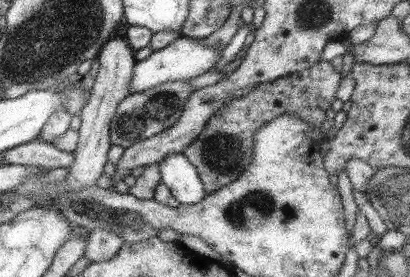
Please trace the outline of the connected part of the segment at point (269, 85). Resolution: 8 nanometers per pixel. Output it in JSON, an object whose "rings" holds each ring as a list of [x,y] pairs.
{"rings":[[[320,60],[308,69],[260,84],[234,103],[220,108],[207,122],[201,135],[181,151],[196,166],[205,192],[211,194],[230,185],[251,167],[255,155],[255,133],[269,121],[289,113],[308,125],[321,126],[322,121],[326,121],[326,113],[320,109],[318,99],[332,104],[337,99],[336,92],[342,80],[342,69],[338,69],[338,65]]]}

